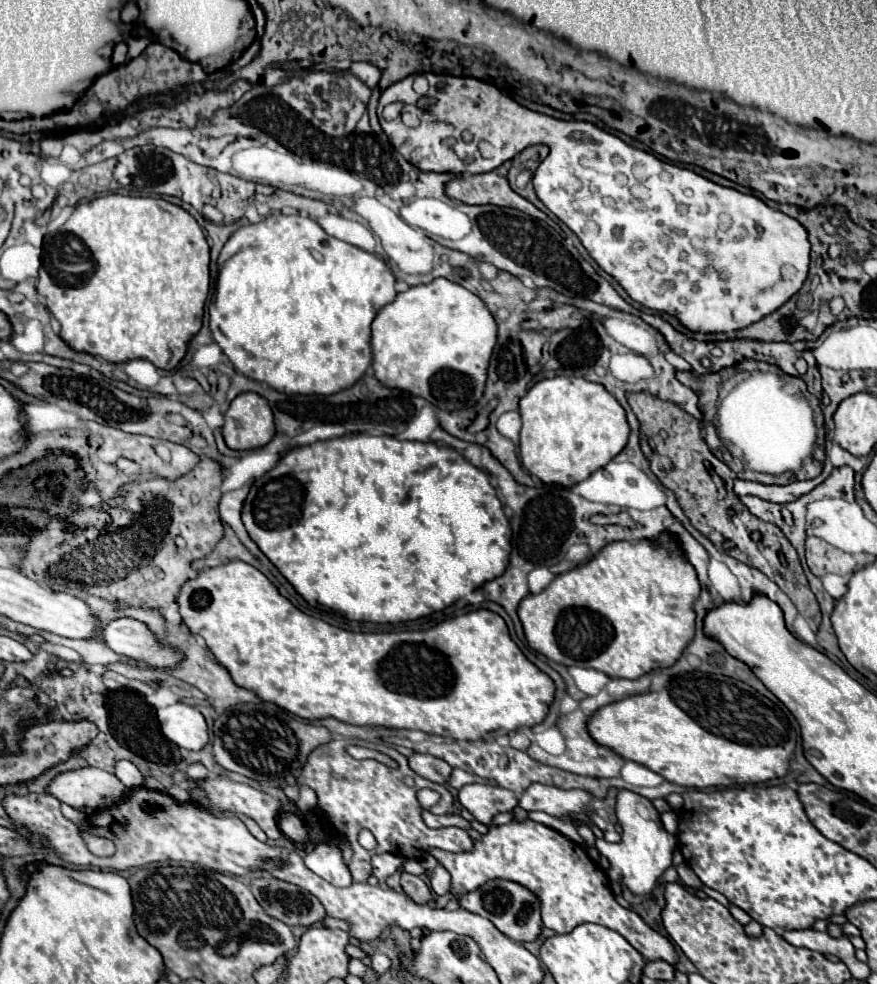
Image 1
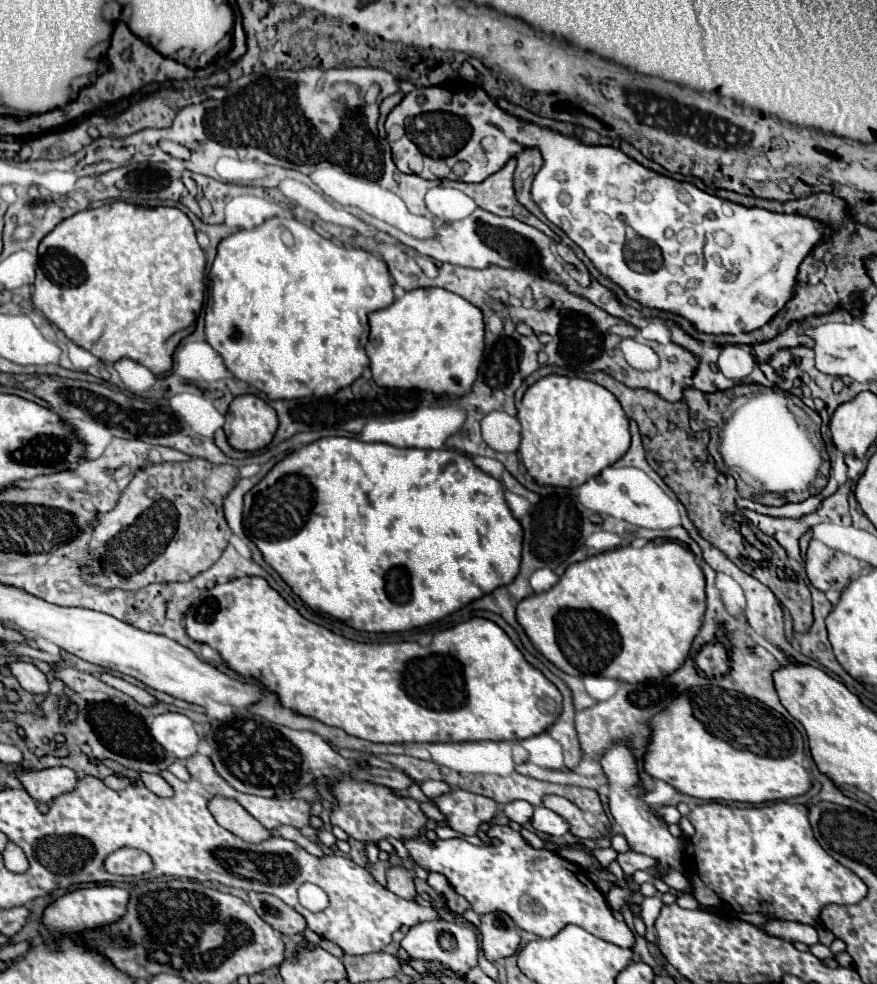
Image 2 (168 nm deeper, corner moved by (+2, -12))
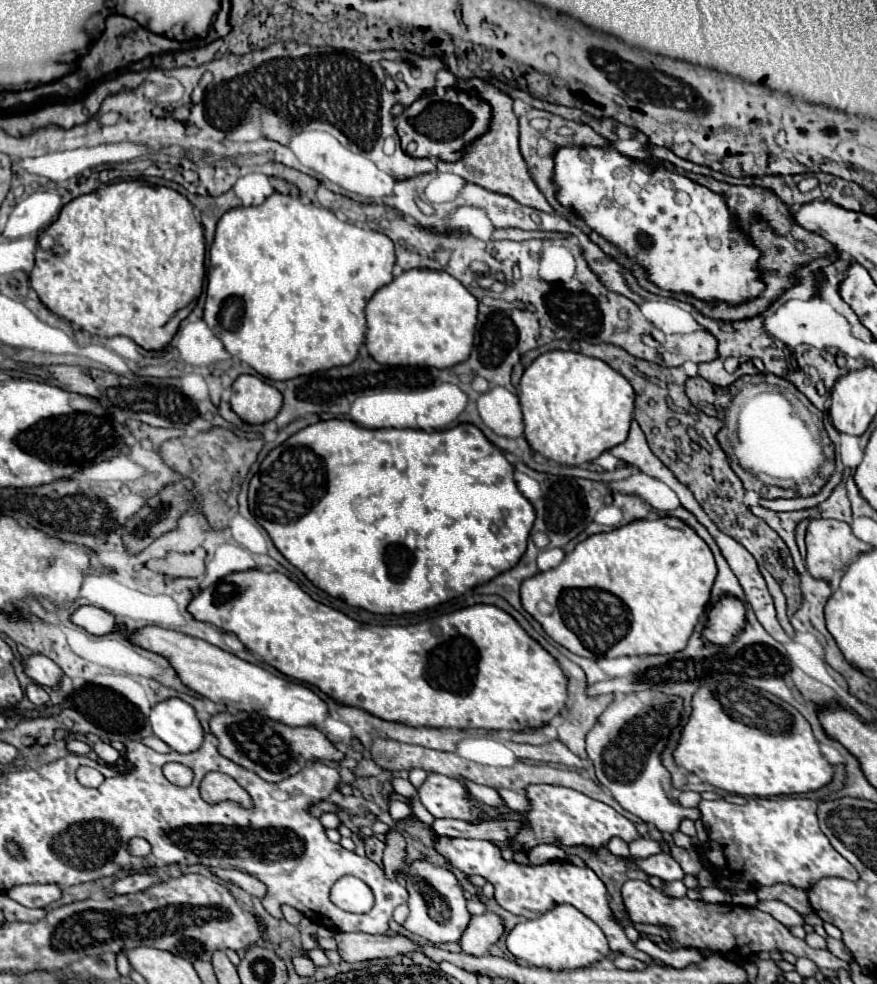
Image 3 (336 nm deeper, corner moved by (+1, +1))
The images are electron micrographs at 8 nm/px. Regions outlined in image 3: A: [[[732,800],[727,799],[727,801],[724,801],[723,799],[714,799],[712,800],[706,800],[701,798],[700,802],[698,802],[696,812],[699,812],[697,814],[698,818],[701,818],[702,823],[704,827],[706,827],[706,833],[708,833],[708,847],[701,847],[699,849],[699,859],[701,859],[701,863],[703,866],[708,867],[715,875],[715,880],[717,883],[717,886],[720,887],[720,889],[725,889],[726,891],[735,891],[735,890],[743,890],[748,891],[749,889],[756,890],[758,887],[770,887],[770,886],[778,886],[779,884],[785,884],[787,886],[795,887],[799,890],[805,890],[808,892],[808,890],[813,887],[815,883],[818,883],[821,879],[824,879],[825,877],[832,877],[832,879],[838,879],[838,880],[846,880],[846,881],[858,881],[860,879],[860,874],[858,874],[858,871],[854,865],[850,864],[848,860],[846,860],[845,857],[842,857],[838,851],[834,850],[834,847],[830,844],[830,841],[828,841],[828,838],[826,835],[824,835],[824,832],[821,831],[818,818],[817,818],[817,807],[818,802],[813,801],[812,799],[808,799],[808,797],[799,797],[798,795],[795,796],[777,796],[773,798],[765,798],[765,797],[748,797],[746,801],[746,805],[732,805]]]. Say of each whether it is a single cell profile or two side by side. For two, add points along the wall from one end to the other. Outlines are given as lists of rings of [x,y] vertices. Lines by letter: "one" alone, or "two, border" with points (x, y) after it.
A: one

